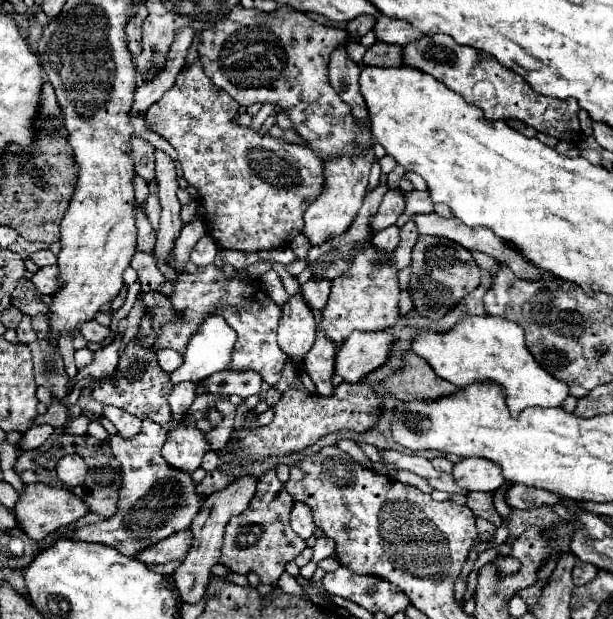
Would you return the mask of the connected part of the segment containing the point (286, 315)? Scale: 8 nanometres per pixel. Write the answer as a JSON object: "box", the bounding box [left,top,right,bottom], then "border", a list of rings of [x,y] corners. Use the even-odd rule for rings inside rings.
{"box":[278,294,316,378],"border":[[[296,294],[282,306],[282,318],[278,328],[278,346],[296,366],[296,376],[300,378],[300,362],[310,352],[316,340],[316,322],[312,310],[302,302],[302,296]]]}

